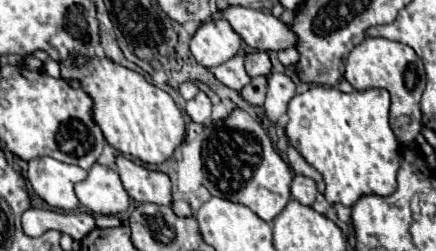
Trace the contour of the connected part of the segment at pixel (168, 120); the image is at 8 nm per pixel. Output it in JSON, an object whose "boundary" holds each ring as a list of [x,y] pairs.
{"boundary":[[[94,58],[90,64],[76,68],[72,60],[60,64],[62,78],[76,78],[82,82],[82,90],[94,100],[94,120],[100,126],[104,138],[124,156],[134,156],[144,164],[158,166],[174,156],[174,150],[184,142],[186,122],[172,96],[154,84],[150,84],[138,72],[132,72],[112,60]]]}

